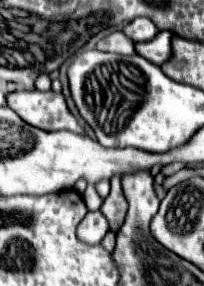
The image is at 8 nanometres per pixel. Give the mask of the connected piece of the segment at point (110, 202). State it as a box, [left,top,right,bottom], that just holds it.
[100,177,128,233]

